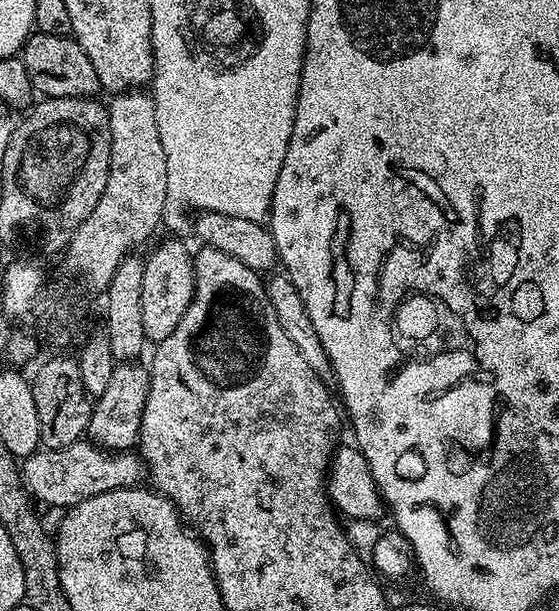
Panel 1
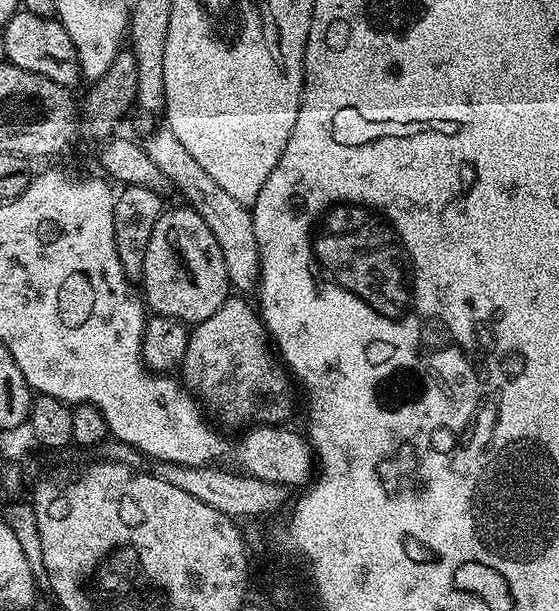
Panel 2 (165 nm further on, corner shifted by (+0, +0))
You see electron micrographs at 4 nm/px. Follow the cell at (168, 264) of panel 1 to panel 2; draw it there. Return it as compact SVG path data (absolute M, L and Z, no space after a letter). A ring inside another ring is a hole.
M169 207L158 218L154 234L146 245L146 266L142 277L144 303L155 315L181 320L195 326L206 322L230 299L230 285L222 250L210 234L210 226L193 208Z

